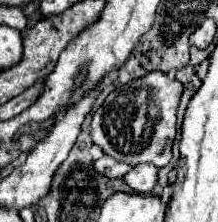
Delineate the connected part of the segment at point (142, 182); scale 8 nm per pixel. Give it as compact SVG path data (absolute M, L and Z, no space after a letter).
M141 164L141 166L135 166L123 180L129 184L133 192L149 194L157 184L157 172L159 170L153 164Z

